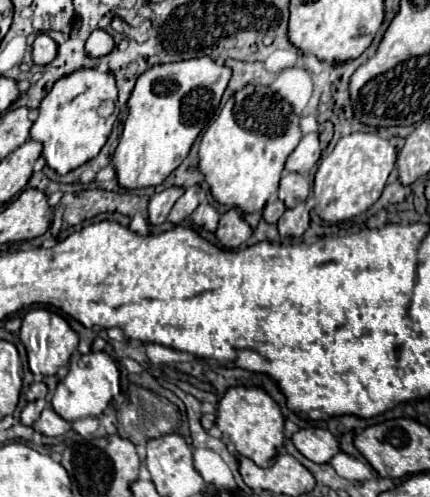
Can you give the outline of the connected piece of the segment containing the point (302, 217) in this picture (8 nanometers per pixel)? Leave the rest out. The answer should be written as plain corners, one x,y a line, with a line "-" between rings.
300,202
296,208
290,208
282,214
282,218
278,220
278,230
280,230
280,236
300,238
306,232
308,224
310,224
308,210
306,210
304,202

